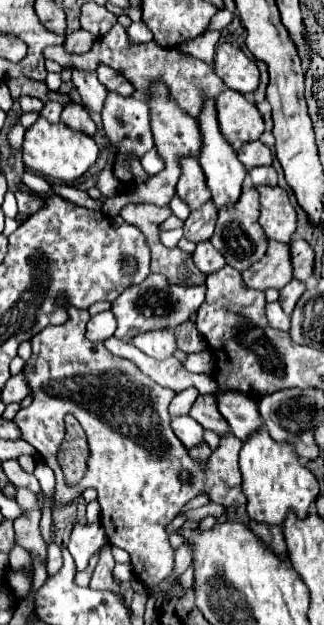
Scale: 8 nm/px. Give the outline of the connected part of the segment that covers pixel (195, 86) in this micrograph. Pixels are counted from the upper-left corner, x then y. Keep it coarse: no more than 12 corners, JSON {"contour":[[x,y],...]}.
{"contour":[[115,24],[91,54],[47,46],[61,66],[119,70],[137,92],[161,80],[193,118],[223,80],[201,60],[135,44]]}

